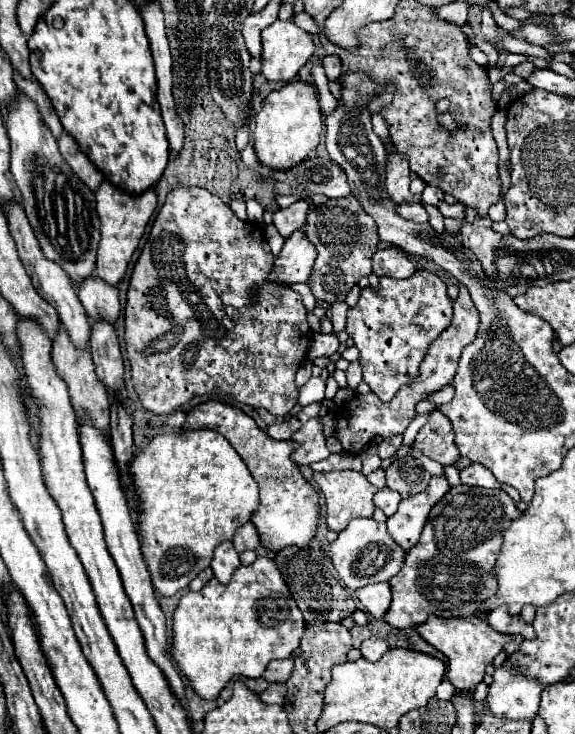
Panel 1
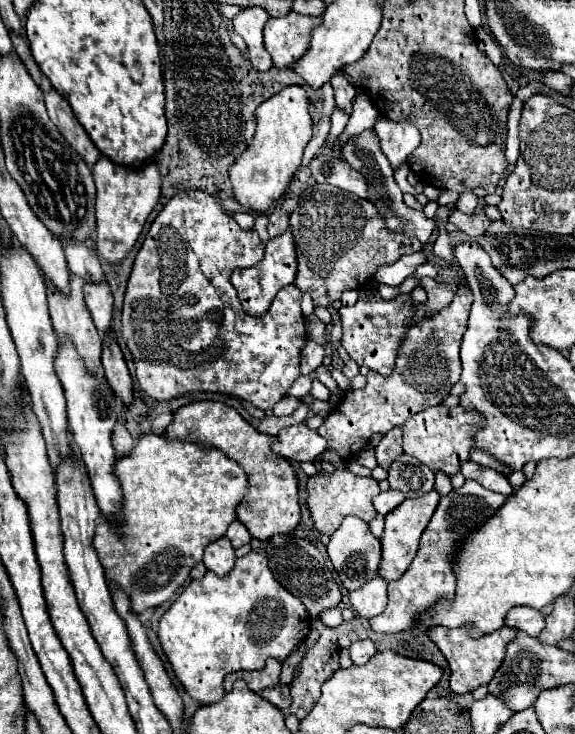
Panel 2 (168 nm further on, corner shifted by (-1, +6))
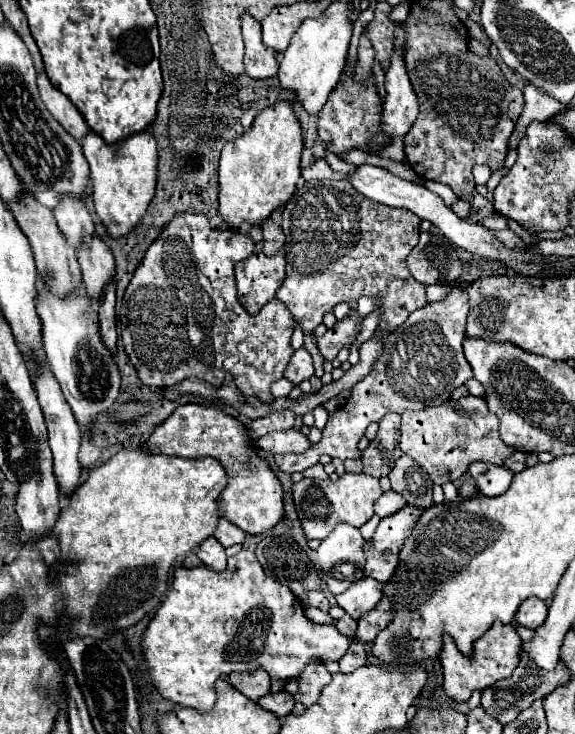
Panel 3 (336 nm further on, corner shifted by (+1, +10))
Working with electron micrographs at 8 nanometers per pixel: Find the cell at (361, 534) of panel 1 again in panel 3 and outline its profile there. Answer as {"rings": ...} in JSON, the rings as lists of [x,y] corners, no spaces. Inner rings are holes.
{"rings":[[[337,525],[327,539],[321,541],[317,549],[319,557],[319,569],[323,575],[323,581],[327,583],[327,589],[337,595],[349,589],[353,581],[359,581],[363,577],[363,563],[365,563],[365,553],[363,553],[363,537],[359,529],[351,525]],[[351,563],[355,573],[351,577],[345,577],[339,571],[339,565]]]}

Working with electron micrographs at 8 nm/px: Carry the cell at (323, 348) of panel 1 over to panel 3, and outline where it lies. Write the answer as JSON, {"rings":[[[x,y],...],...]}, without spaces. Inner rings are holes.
{"rings":[[[301,347],[299,351],[293,353],[283,377],[293,381],[293,385],[299,385],[301,381],[313,377],[313,361],[311,361],[311,355],[305,347]]]}

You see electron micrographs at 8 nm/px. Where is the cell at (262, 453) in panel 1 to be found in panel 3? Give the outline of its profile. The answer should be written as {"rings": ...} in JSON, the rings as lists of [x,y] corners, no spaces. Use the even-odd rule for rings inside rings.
{"rings":[[[203,405],[177,407],[173,415],[153,431],[147,441],[147,449],[149,453],[179,455],[185,459],[217,459],[227,473],[227,485],[217,501],[219,513],[245,533],[265,533],[283,519],[283,489],[279,479],[275,477],[271,467],[255,455],[253,443],[245,435],[245,427],[231,415],[225,415],[221,409]]]}

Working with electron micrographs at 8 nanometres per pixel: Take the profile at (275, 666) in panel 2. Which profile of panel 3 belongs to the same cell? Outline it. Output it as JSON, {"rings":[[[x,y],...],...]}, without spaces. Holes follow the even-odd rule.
{"rings":[[[263,669],[257,671],[245,671],[245,673],[231,673],[227,677],[223,677],[227,683],[231,683],[237,691],[241,691],[245,697],[249,697],[251,701],[257,701],[259,697],[269,693],[269,685],[271,679]]]}

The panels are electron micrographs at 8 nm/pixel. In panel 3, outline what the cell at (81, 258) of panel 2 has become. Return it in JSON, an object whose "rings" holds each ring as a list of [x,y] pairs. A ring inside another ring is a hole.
{"rings":[[[61,197],[57,207],[53,209],[59,229],[63,231],[65,239],[77,247],[79,243],[91,243],[95,225],[85,207],[85,201],[79,197]]]}

